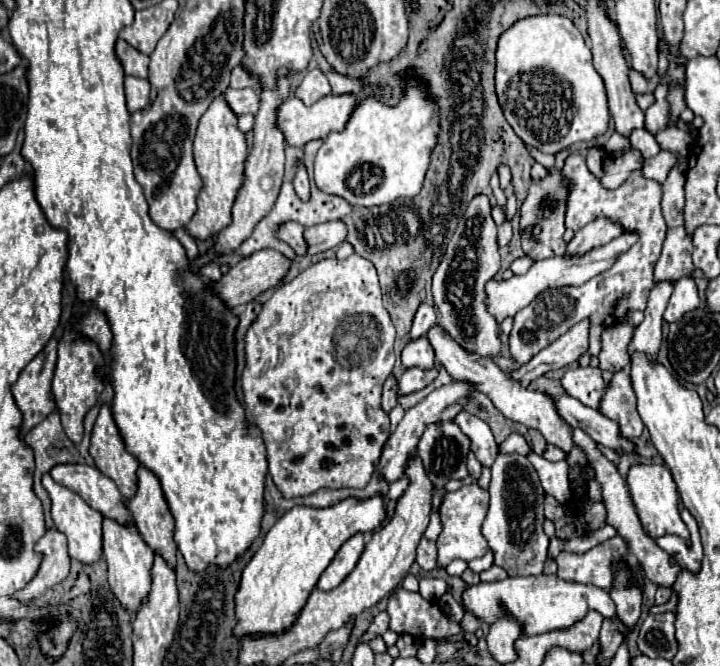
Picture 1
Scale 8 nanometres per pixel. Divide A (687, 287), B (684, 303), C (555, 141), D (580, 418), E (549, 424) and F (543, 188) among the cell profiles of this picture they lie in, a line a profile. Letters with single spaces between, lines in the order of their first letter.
A B
C
D
E
F

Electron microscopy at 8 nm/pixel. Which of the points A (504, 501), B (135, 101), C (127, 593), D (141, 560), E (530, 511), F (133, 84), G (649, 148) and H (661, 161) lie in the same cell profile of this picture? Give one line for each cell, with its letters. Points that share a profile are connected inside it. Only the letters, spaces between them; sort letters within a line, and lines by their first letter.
A E
B F
C D
G
H

